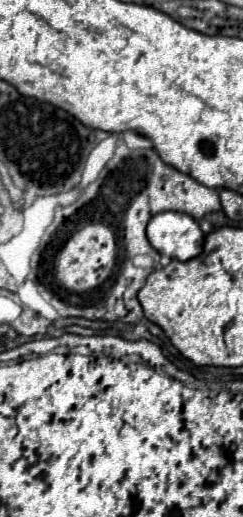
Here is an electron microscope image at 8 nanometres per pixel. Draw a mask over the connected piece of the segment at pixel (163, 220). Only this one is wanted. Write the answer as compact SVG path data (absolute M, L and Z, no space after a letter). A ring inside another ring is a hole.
M163 211L149 221L147 239L161 255L169 255L171 259L179 261L189 261L201 255L205 233L191 215Z

